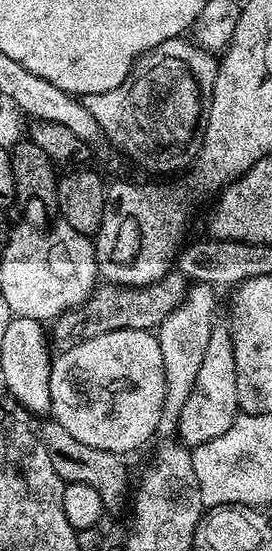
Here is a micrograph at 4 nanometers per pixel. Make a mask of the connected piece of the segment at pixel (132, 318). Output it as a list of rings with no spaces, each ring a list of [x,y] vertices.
[[[172,268],[156,283],[144,287],[124,286],[103,283],[83,305],[63,312],[55,317],[50,332],[53,347],[58,352],[67,352],[72,345],[81,340],[108,333],[114,329],[144,329],[153,331],[161,324],[162,319],[183,301],[190,287],[189,279],[177,268]]]

